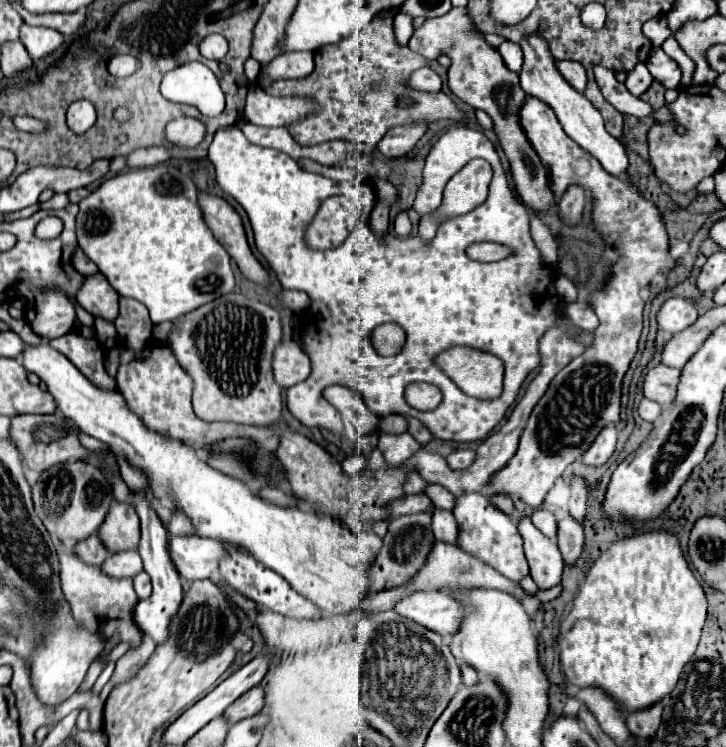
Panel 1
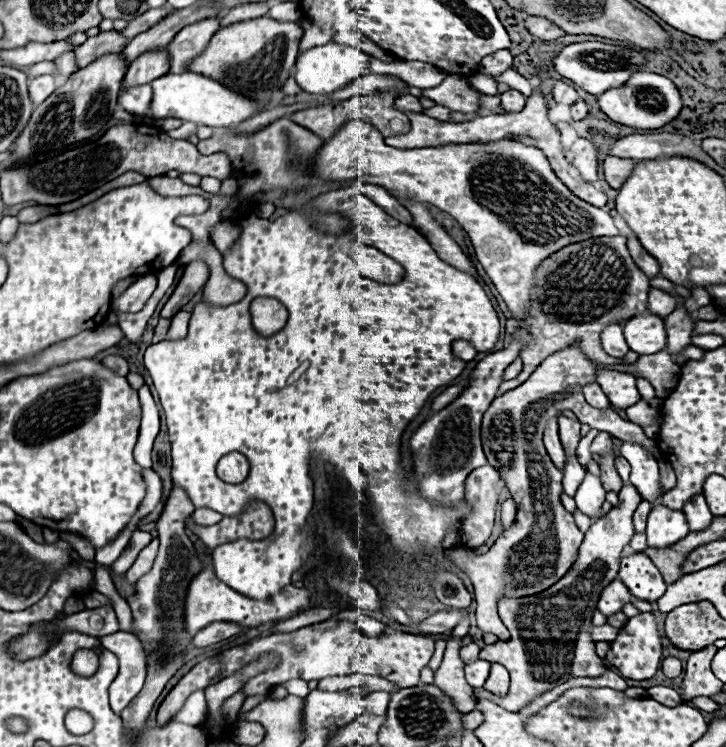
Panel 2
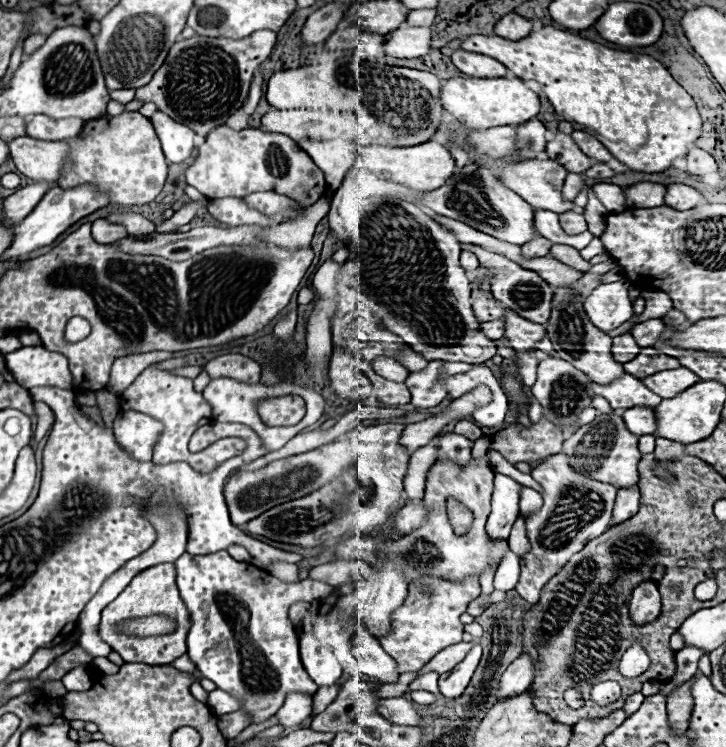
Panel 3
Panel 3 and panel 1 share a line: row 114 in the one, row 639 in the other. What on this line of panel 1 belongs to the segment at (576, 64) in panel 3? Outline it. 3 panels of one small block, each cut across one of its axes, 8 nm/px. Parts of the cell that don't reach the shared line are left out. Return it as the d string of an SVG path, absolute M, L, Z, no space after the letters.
M654 530L622 538L604 550L588 570L568 616L572 616L574 624L566 628L564 614L558 640L566 680L578 688L600 686L630 714L670 696L684 664L688 664L696 652L706 620L706 596L688 568L678 538L670 532Z

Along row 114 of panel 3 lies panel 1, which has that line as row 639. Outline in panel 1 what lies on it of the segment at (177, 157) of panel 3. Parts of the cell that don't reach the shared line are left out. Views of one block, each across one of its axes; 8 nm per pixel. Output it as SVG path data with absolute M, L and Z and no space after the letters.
M134 492L134 500L136 500L136 512L140 516L142 522L142 540L140 540L140 556L144 562L144 572L150 574L152 578L152 586L154 592L150 598L140 600L136 604L134 610L134 618L138 622L138 626L152 636L152 640L156 642L156 646L160 646L166 638L168 638L168 624L172 622L172 616L176 616L180 604L182 604L182 584L180 584L180 576L172 566L172 560L168 556L168 536L166 536L166 528L162 526L160 518L154 514L154 510L150 508L150 502L146 500L144 492Z

